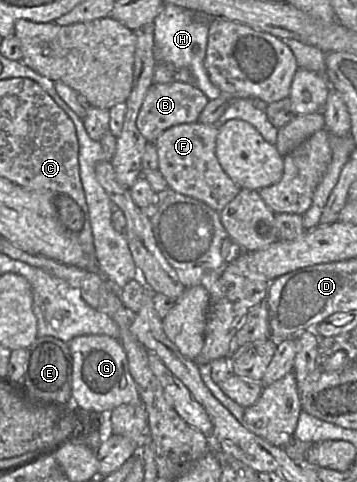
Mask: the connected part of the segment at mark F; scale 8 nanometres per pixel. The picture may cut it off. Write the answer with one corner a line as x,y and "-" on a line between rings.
200,122
179,124
165,130
154,142
158,153
158,171
173,191
198,199
217,212
240,192
238,186
223,170
216,157
219,126

